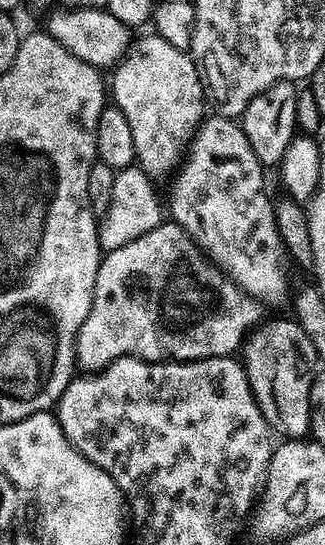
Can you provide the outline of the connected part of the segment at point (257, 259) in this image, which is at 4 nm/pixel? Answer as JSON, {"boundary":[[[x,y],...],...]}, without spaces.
{"boundary":[[[211,113],[194,131],[185,158],[174,172],[171,207],[169,203],[170,218],[190,233],[200,248],[230,274],[238,287],[259,299],[265,299],[265,296],[271,294],[273,281],[279,281],[283,277],[279,271],[282,244],[275,224],[273,199],[267,196],[267,191],[263,188],[263,174],[265,168],[253,153],[249,137],[245,137],[242,126],[235,119]]]}

